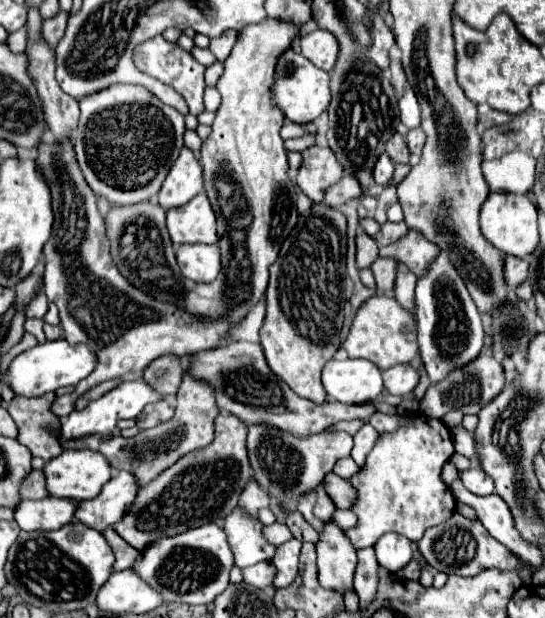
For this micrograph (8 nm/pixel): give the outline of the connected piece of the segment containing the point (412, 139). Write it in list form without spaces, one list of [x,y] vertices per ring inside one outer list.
[[[420,128],[410,130],[408,136],[406,136],[406,144],[408,144],[408,148],[410,148],[412,154],[420,154],[422,148],[424,148],[424,132]]]

